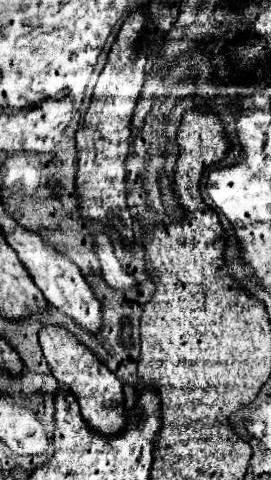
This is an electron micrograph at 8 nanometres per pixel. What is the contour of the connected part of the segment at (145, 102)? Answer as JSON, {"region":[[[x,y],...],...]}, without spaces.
{"region":[[[140,95],[140,101],[136,103],[136,111],[134,111],[134,117],[132,117],[132,137],[136,139],[140,129],[144,127],[146,123],[146,117],[150,115],[152,111],[152,105],[154,105],[154,97],[150,95]]]}

